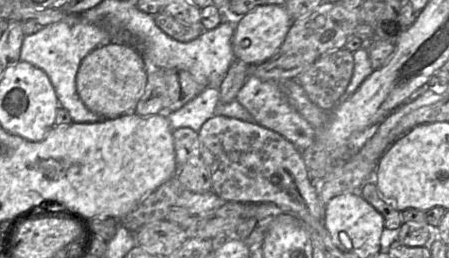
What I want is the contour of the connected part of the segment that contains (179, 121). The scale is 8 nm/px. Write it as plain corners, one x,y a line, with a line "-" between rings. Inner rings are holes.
205,88
178,110
165,112
171,128
175,130
188,127
199,132
203,124
215,115
219,99
220,90

